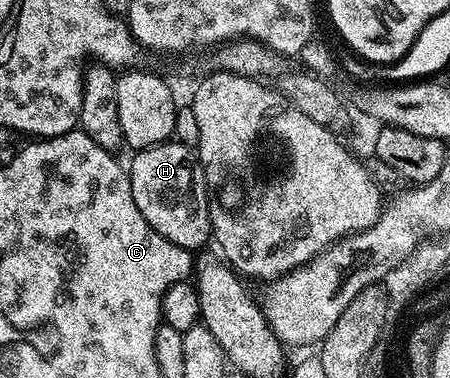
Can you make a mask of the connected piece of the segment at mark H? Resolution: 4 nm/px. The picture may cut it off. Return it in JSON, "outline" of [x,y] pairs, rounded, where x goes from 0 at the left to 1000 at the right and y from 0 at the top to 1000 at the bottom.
{"outline":[[[378,370],[302,399],[293,415],[296,431],[282,439],[291,508],[327,593],[353,624],[380,635],[380,646],[398,646],[422,667],[444,664],[453,653],[447,648],[467,638],[471,582],[464,577],[469,524],[436,405],[404,376]]]}

